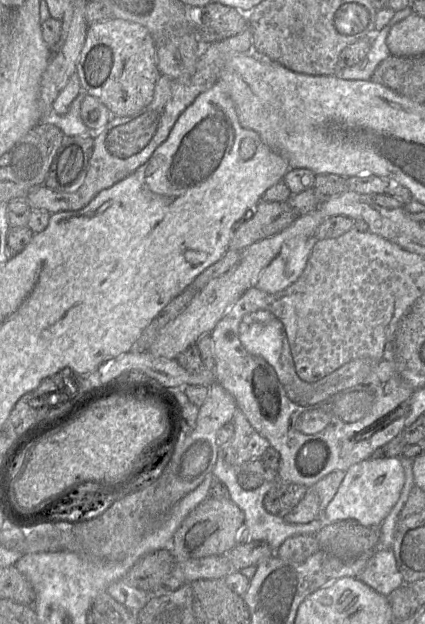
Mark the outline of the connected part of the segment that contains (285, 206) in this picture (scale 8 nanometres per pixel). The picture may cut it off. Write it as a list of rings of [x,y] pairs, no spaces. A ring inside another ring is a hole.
[[[262,199],[251,213],[251,218],[235,229],[229,249],[243,251],[253,243],[280,233],[297,218],[289,202],[268,202]]]

